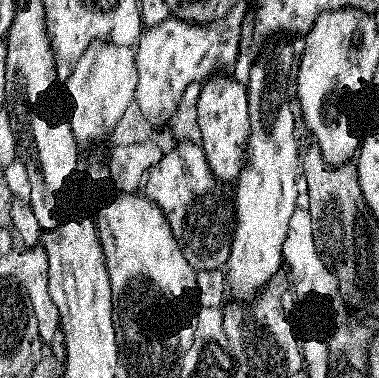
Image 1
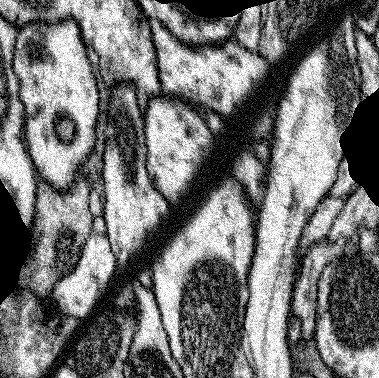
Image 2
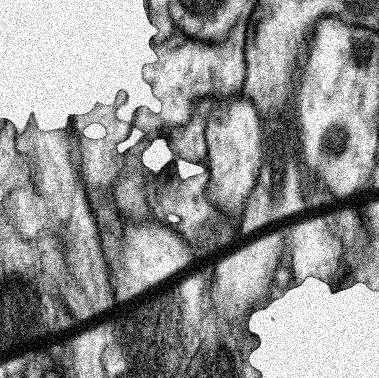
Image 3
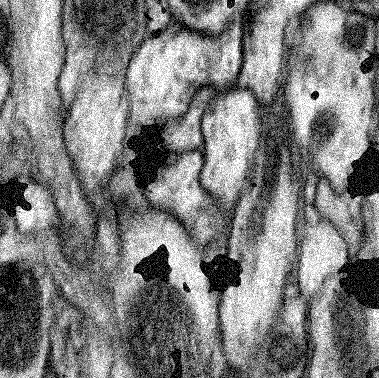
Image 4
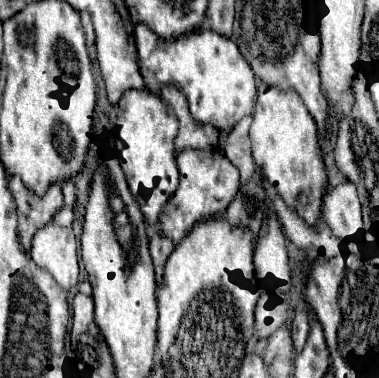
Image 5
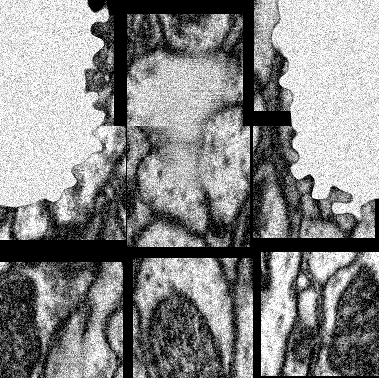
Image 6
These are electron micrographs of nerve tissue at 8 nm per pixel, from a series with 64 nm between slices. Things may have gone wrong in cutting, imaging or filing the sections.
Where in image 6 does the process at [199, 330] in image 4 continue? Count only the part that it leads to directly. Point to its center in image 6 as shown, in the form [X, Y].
[186, 309]

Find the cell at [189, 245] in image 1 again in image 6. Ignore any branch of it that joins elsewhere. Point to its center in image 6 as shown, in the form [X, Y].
[166, 179]

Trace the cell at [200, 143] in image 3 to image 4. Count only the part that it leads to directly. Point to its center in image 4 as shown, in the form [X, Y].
[181, 134]

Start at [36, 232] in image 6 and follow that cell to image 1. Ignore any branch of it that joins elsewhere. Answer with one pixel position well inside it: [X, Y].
[16, 177]

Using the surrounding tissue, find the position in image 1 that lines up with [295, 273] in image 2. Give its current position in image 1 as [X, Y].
[63, 289]

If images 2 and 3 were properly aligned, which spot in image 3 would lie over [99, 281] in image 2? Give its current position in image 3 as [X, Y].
[294, 248]

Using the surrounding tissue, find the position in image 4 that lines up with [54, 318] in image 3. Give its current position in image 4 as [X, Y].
[48, 301]

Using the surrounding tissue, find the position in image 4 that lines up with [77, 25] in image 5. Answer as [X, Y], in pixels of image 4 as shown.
[301, 25]

